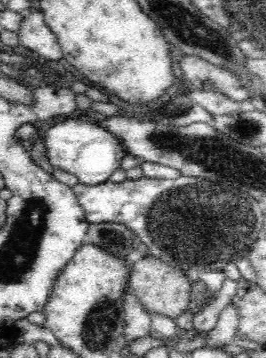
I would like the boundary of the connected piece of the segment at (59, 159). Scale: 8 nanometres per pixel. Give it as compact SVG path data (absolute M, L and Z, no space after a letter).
M82 117L59 119L42 137L44 155L54 169L61 169L75 175L83 185L106 183L127 151L120 139L111 132L101 119Z

